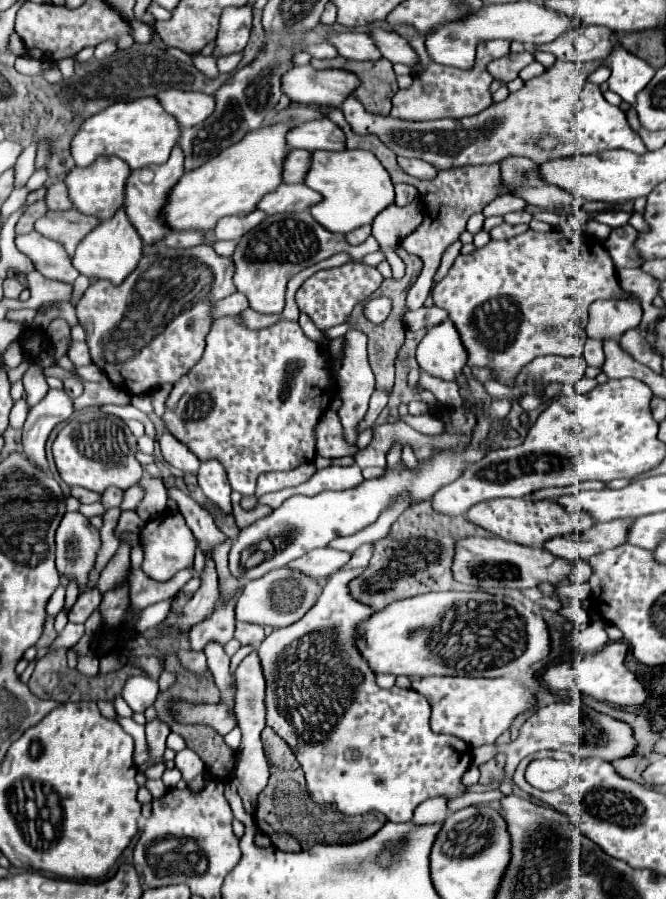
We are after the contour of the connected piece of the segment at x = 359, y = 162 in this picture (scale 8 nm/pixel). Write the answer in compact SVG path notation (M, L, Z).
M364 149L314 151L304 185L322 195L322 201L310 207L310 215L332 233L350 233L362 225L370 225L386 205L394 203L394 185L388 171L380 165L374 153Z

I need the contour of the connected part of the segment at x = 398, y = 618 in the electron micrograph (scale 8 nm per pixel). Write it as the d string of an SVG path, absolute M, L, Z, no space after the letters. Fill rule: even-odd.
M424 593L390 603L374 611L356 625L356 647L372 673L392 673L406 677L430 675L464 675L464 677L504 677L512 671L524 671L544 659L550 651L546 623L522 603L490 593Z

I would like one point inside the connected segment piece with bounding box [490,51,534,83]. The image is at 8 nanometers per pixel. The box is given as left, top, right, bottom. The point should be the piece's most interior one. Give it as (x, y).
(507, 68)

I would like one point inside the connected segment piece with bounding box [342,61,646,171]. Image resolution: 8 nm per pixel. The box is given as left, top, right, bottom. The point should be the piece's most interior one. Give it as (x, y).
(560, 103)

